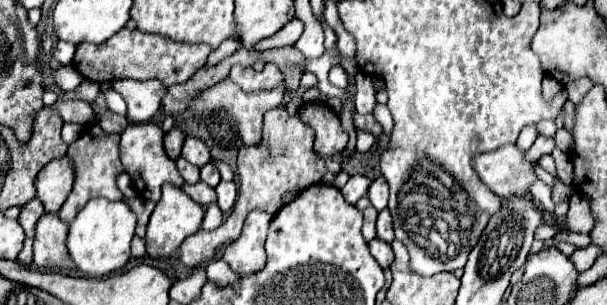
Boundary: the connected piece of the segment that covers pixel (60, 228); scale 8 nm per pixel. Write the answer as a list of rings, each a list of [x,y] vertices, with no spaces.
[[[44,214],[36,224],[34,264],[40,270],[70,270],[74,262],[66,252],[68,224],[56,214]]]

